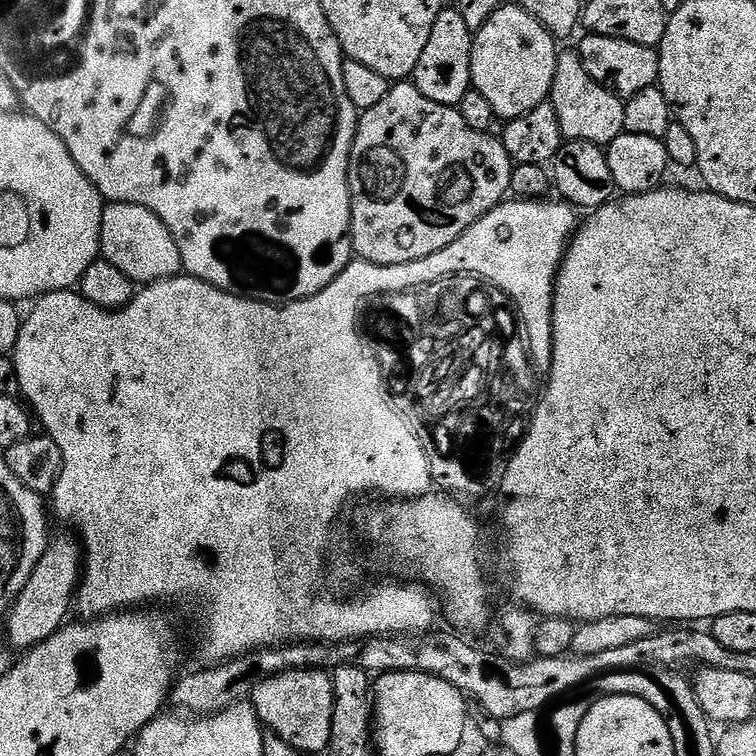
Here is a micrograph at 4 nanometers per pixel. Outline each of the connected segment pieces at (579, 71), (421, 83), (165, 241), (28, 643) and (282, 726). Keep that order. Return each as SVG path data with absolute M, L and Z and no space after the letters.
M561 51L557 55L550 103L565 141L581 140L607 146L624 131L625 101L609 88L603 88L601 84L594 82L590 74L586 74L586 66L582 66L579 51Z
M445 7L444 11L438 14L434 30L430 30L430 42L426 42L426 50L422 50L422 58L418 58L418 66L414 73L417 90L430 102L458 106L472 88L470 58L473 39L473 29L466 26L462 14L455 7Z
M109 203L105 207L100 227L100 256L110 266L122 270L136 286L156 284L182 272L178 246L170 230L154 213L137 204Z
M53 539L49 543L38 566L34 566L26 586L22 586L18 598L9 608L6 617L8 623L6 640L13 649L36 648L42 642L46 642L46 638L50 638L59 628L63 628L69 619L68 611L73 611L74 597L82 575L82 548L75 539L72 540Z
M299 668L297 672L268 676L254 689L250 703L261 725L294 750L327 753L334 710L332 678L327 671Z

